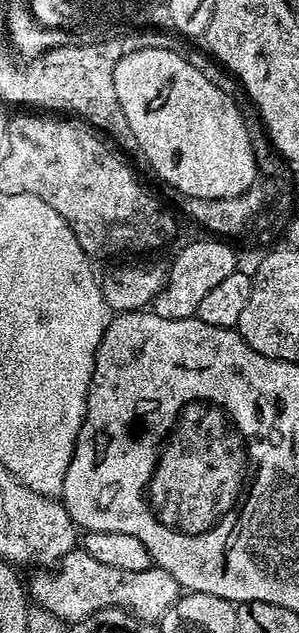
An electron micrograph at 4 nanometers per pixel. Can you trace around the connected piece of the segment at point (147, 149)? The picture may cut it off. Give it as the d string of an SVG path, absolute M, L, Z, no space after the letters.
M137 47L130 55L123 56L116 63L112 81L114 82L114 90L116 91L116 105L120 107L123 123L132 131L134 144L140 147L141 154L148 159L149 166L161 176L160 180L163 183L176 187L183 196L206 199L232 199L249 191L255 185L252 183L255 182L256 178L258 179L258 171L254 150L251 149L250 137L246 132L246 125L243 122L241 105L239 103L235 104L234 101L236 100L231 95L218 90L217 86L214 86L201 71L194 70L194 67L190 66L184 54L171 52L170 50L158 50L157 48Z

